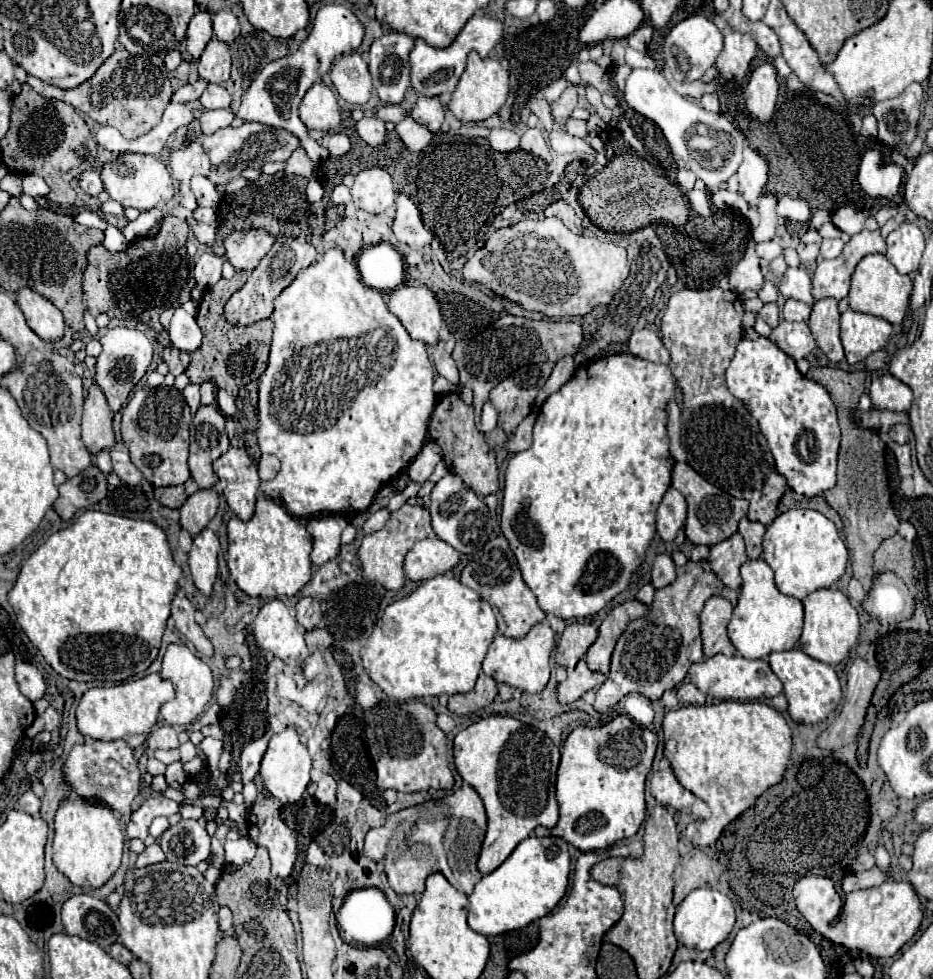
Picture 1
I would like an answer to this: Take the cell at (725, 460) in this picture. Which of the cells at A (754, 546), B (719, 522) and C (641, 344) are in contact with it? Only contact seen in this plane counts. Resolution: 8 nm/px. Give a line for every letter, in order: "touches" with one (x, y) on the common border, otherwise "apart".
A: touches (756, 521)
B: touches (719, 487)
C: touches (664, 346)

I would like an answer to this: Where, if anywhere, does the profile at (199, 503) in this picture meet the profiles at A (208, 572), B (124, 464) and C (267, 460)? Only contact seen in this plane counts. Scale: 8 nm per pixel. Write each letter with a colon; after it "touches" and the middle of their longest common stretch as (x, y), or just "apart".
A: touches (199, 531)
B: apart
C: apart

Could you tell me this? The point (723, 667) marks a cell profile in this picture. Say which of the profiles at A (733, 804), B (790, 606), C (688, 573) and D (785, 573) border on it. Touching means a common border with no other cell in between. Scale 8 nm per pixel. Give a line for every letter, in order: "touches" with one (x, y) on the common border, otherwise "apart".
A: touches (740, 700)
B: touches (750, 658)
C: touches (690, 666)
D: apart

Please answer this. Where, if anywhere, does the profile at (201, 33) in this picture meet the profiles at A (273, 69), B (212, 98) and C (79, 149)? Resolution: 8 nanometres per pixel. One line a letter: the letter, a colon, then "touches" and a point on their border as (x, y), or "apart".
A: apart
B: apart
C: apart

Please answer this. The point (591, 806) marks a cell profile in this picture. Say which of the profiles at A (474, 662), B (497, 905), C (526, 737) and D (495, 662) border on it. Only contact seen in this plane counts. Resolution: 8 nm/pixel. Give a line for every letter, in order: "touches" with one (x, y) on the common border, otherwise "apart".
A: apart
B: touches (553, 835)
C: touches (555, 797)
D: apart

